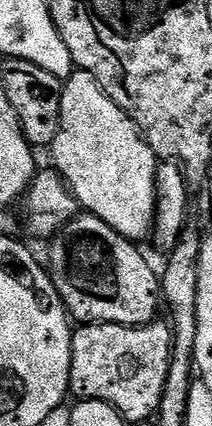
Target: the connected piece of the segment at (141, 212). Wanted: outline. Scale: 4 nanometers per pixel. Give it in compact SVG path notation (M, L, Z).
M73 71L63 81L62 106L60 107L60 129L56 140L50 146L51 163L60 177L68 183L77 205L87 215L97 216L106 226L113 228L119 236L140 242L152 231L156 218L156 165L158 157L144 140L138 126L124 113L109 96L100 83L89 72Z

